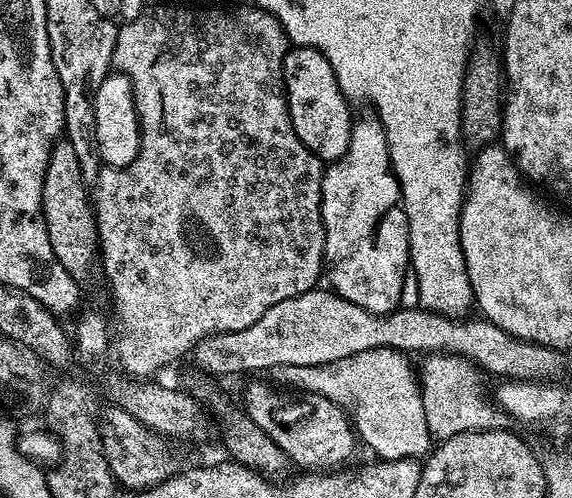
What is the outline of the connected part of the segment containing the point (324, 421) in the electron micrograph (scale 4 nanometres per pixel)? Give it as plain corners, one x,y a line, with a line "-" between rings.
253,382
245,394
243,409
267,436
285,453
290,463
298,462
301,468
323,468
328,464
344,463
353,450
355,431
350,419
332,398
321,394
294,392
289,388
272,390
261,382

